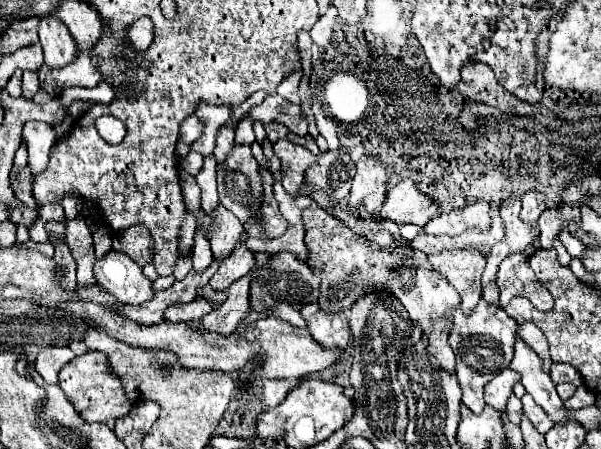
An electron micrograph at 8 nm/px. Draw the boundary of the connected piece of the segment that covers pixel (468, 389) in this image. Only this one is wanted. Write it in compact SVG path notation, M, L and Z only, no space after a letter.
M480 299L470 315L464 317L460 309L450 311L454 331L450 333L450 347L456 353L456 377L462 389L462 403L484 403L482 389L498 371L504 371L514 357L514 343L518 337L518 323L504 313L502 307L494 307Z

